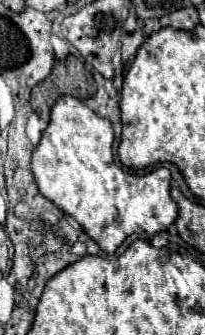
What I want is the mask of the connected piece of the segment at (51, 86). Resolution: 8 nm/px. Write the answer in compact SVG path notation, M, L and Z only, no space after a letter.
M70 56L66 60L56 60L52 74L32 90L30 104L38 112L38 116L48 122L50 108L54 106L54 100L58 100L58 96L74 96L78 100L86 100L94 94L96 82L92 74L88 80L84 64L76 56Z

